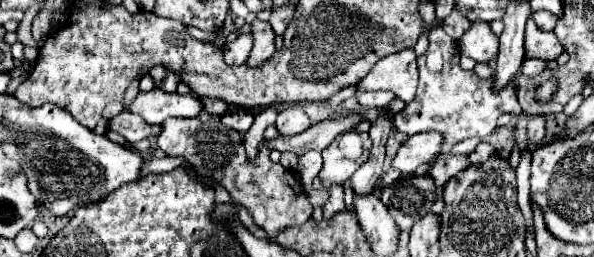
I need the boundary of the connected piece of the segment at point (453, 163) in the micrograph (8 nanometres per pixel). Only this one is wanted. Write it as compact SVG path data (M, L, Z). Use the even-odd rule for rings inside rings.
M442 27L434 29L430 33L430 45L422 57L418 57L418 69L420 69L420 83L418 91L412 103L406 105L404 111L396 113L394 125L400 133L414 135L420 131L440 131L444 135L444 147L442 153L436 157L434 171L428 171L428 175L434 179L434 185L442 189L450 177L460 173L468 167L466 157L454 157L450 155L450 149L468 139L468 137L488 137L496 129L496 119L502 113L520 113L520 105L516 101L514 83L510 81L502 91L494 91L494 77L480 79L474 71L460 69L459 46L444 33Z

